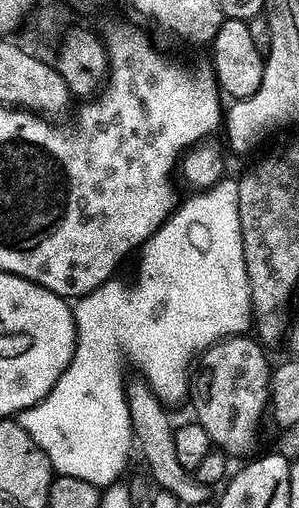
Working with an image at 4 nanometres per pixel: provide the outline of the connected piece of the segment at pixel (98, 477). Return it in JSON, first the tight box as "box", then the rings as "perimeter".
{"box":[18,177,253,489],"perimeter":[[[228,177],[211,190],[194,196],[150,242],[144,244],[139,256],[140,280],[133,287],[109,281],[94,293],[75,300],[76,352],[72,363],[41,403],[18,416],[22,429],[26,429],[26,433],[34,437],[38,449],[50,457],[50,465],[57,476],[78,477],[78,481],[90,481],[90,485],[101,489],[123,480],[120,478],[128,467],[128,454],[134,451],[124,359],[129,359],[141,371],[142,379],[151,384],[161,403],[171,405],[183,399],[185,402],[190,395],[188,370],[192,367],[192,359],[199,360],[221,340],[247,336],[253,326],[252,290],[242,241],[239,182]]]}

